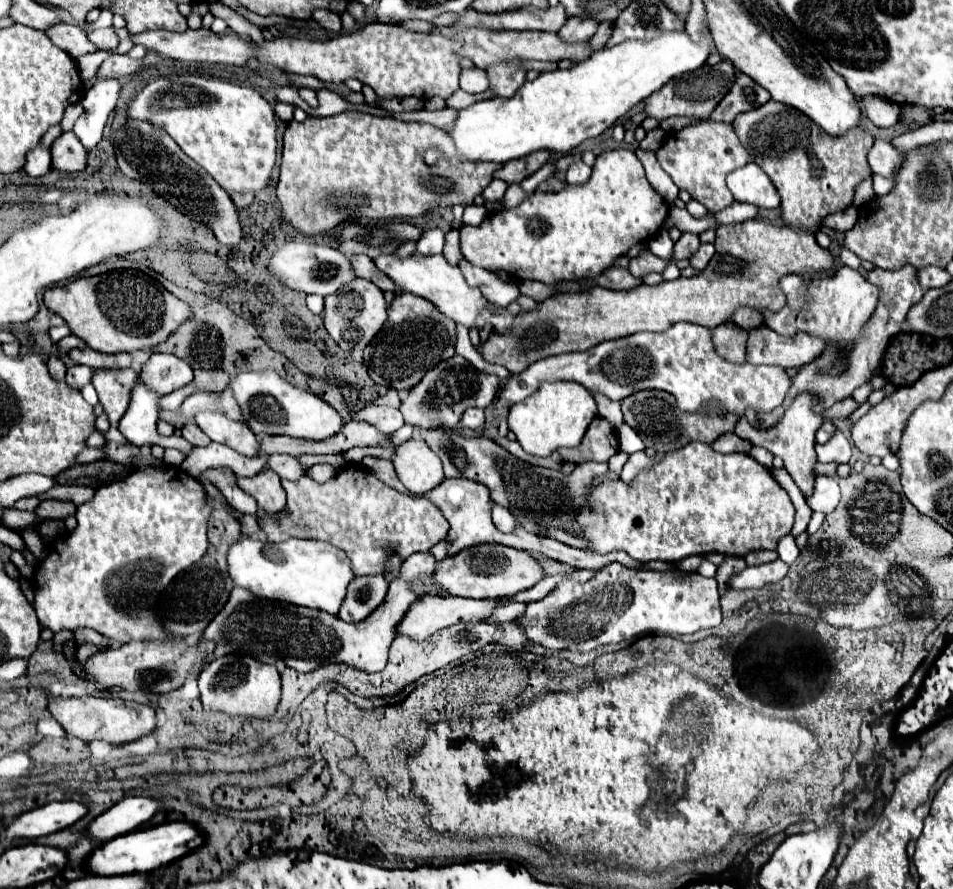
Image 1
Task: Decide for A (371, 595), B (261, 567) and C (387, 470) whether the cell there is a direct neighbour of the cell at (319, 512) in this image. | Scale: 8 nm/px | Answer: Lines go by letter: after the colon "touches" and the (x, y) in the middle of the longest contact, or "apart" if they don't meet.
A: touches (369, 574)
B: touches (318, 540)
C: touches (381, 480)

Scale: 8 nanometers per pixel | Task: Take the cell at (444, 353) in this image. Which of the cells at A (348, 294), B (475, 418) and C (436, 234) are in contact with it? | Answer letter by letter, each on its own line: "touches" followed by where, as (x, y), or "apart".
A: touches (381, 328)
B: apart
C: apart

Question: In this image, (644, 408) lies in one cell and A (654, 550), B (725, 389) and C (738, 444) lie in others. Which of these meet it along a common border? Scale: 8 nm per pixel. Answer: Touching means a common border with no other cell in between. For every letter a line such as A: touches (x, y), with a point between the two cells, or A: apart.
A: touches (687, 444)
B: touches (670, 394)
C: touches (721, 434)

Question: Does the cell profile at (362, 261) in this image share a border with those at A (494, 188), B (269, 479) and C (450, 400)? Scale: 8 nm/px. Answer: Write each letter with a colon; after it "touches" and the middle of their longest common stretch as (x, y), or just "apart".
A: apart
B: apart
C: apart

